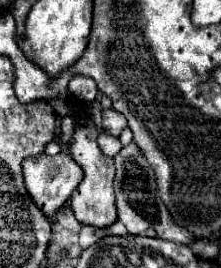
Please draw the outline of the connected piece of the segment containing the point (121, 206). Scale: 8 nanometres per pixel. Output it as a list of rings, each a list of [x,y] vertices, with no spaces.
[[[132,141],[126,147],[120,149],[118,155],[114,155],[114,163],[116,163],[116,179],[114,179],[114,189],[116,189],[116,207],[118,207],[118,219],[126,225],[126,229],[132,235],[144,233],[148,227],[156,229],[160,239],[166,241],[176,241],[176,243],[184,243],[188,245],[190,241],[194,241],[194,235],[184,231],[184,227],[176,225],[174,217],[170,215],[168,207],[164,205],[164,201],[158,195],[156,189],[156,177],[154,171],[150,167],[150,163],[146,161],[144,151]]]

